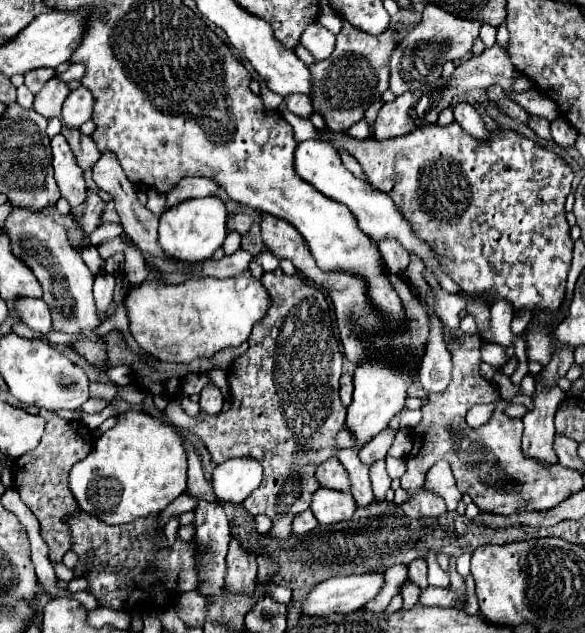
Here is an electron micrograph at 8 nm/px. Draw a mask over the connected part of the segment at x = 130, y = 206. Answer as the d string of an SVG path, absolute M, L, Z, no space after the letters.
M108 151L108 153L102 153L92 171L94 171L94 181L96 181L96 185L98 185L102 191L106 191L106 193L112 195L114 205L116 205L116 211L118 211L118 215L120 215L120 223L122 223L122 227L124 227L124 233L126 233L126 235L136 243L136 247L140 247L142 251L148 251L148 253L152 253L152 255L156 255L156 257L160 257L160 259L166 259L166 255L162 255L162 249L160 249L160 245L158 245L158 217L156 217L148 207L144 207L144 205L138 203L136 189L134 189L134 185L126 179L126 175L122 173L122 169L120 169L120 165L118 165L114 153L110 153L110 151Z

